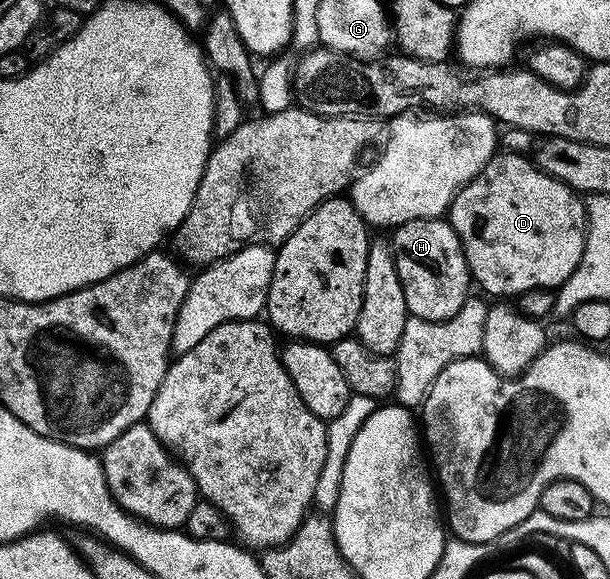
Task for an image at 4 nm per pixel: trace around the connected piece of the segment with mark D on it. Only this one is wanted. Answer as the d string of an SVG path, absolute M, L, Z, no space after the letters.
M517 150L498 151L487 162L481 175L457 191L447 219L461 240L469 275L493 298L518 298L525 291L545 288L556 290L575 274L585 249L589 220L585 217L585 200L553 176L538 168L528 155Z

